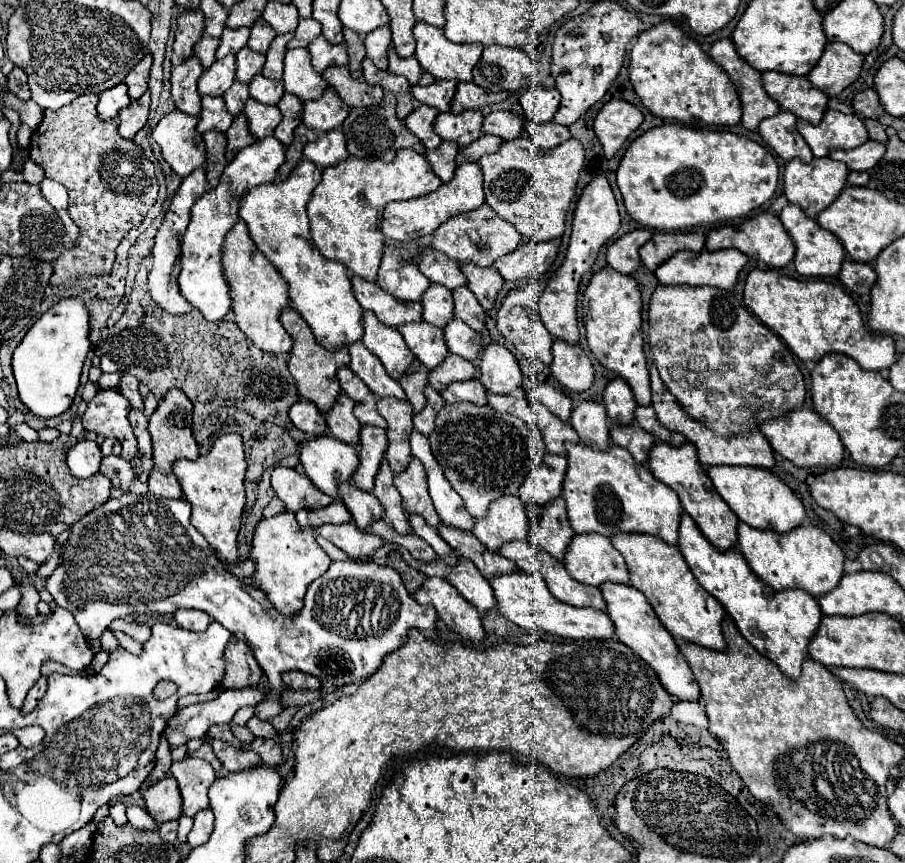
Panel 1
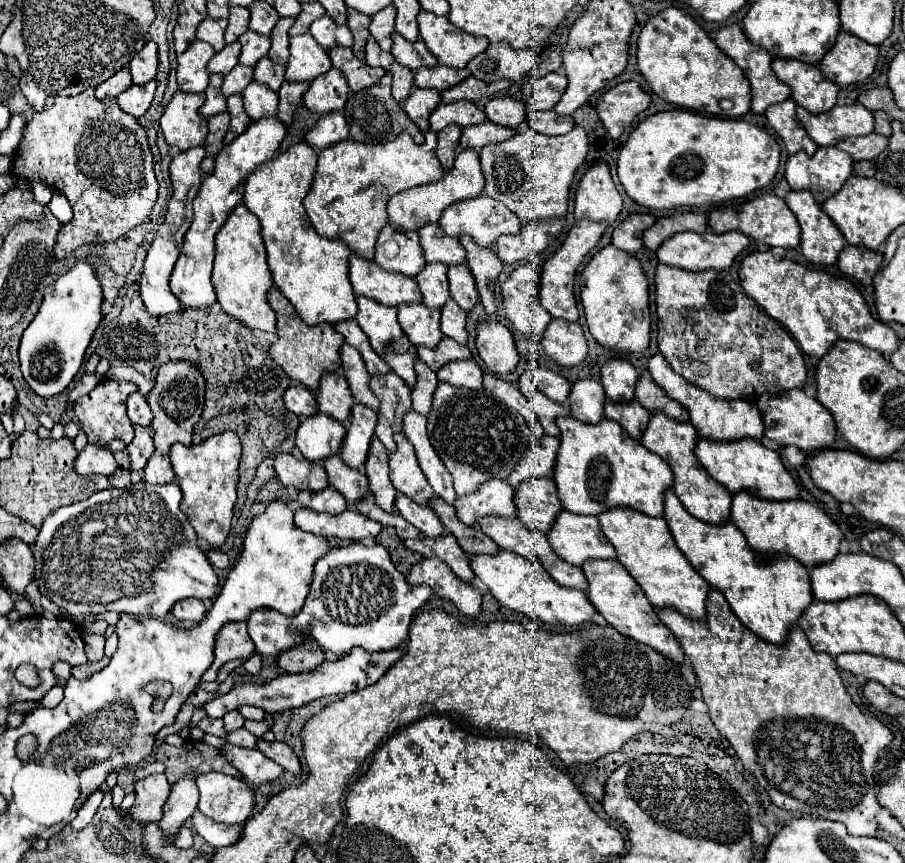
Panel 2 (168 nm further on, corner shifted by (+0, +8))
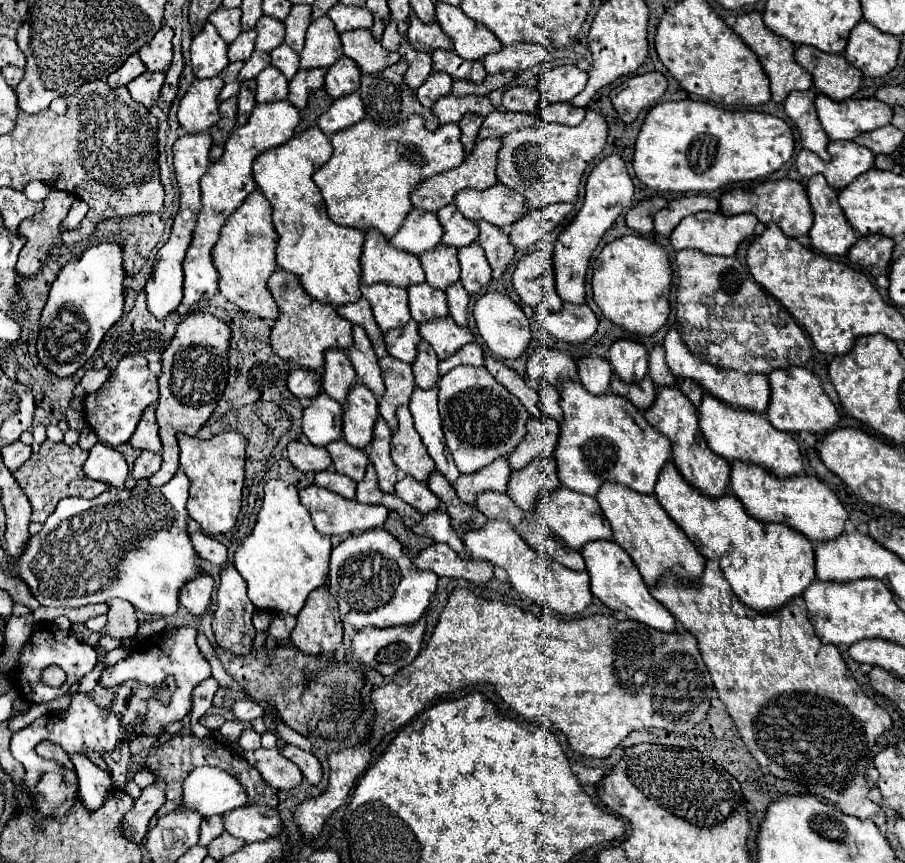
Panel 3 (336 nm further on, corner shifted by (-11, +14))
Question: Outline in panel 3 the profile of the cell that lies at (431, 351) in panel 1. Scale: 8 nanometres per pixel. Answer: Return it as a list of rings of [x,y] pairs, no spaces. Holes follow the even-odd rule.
[[[426,282],[408,288],[408,304],[410,304],[412,320],[416,320],[418,324],[436,318],[448,318],[446,294],[442,290],[428,286]]]

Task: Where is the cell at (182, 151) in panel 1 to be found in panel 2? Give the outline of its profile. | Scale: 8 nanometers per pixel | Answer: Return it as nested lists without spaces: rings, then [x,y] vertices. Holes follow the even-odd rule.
[[[177,92],[167,104],[161,116],[161,130],[167,144],[177,146],[179,150],[189,150],[203,144],[207,134],[207,122],[199,114],[199,108],[205,102],[205,94]]]

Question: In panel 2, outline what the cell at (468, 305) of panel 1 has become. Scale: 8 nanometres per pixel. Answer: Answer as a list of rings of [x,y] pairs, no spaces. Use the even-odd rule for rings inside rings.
[[[455,264],[449,266],[449,290],[451,290],[451,298],[467,312],[471,310],[477,300],[479,300],[479,292],[475,288],[475,278],[471,274],[471,270],[467,268],[467,264]]]

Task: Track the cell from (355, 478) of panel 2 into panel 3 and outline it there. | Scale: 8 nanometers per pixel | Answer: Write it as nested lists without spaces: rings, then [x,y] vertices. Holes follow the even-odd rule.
[[[336,440],[332,444],[326,446],[326,450],[330,452],[330,458],[334,462],[334,468],[338,474],[350,476],[354,482],[360,482],[366,474],[366,468],[370,464],[368,456],[364,450],[352,448],[348,442],[344,440]]]

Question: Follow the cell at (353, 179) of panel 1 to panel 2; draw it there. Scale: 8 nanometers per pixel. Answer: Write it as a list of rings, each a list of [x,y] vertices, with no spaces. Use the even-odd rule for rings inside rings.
[[[427,132],[425,142],[415,144],[409,134],[399,134],[387,144],[361,144],[353,138],[337,142],[319,152],[317,172],[303,206],[323,238],[339,238],[367,260],[375,256],[375,242],[387,224],[387,202],[391,196],[441,180],[445,174],[437,158],[437,134]]]

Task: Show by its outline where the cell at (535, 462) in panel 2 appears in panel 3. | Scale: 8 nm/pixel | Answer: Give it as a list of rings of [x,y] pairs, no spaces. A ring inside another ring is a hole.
[[[530,418],[526,428],[528,428],[528,434],[518,444],[518,448],[508,456],[508,462],[510,462],[512,470],[520,470],[540,456],[552,456],[552,452],[556,448],[556,444],[548,442],[546,428],[544,428],[542,420]]]

